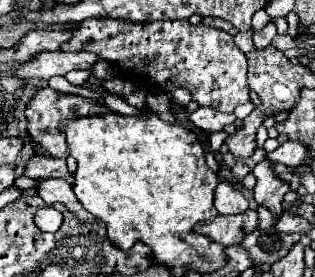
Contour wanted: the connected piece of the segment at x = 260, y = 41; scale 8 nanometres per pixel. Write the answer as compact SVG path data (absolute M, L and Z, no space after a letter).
M269 21L261 31L253 33L253 43L257 49L263 49L263 47L269 47L269 43L273 41L273 37L277 35L277 29L275 29L275 23Z

